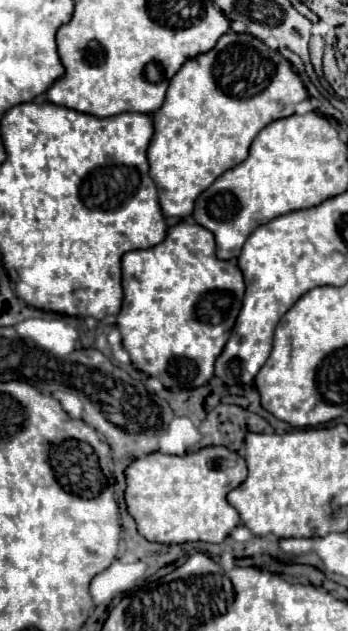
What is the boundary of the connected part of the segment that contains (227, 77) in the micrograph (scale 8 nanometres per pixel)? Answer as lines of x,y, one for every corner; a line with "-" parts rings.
225,33
217,45
189,59
171,79
165,103
153,115
155,135
147,149
147,159
151,165
151,179
159,191
159,203
163,215
169,217
189,217
193,213
197,197
227,169
233,169
247,159
249,145
255,135
275,119
283,119
295,113
295,105
309,99
301,77
293,71
291,63
279,53
269,49
263,41
253,35

